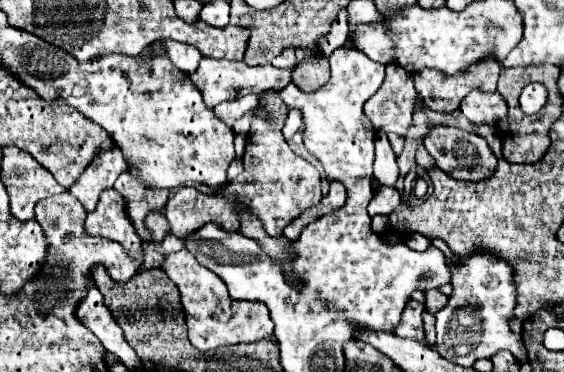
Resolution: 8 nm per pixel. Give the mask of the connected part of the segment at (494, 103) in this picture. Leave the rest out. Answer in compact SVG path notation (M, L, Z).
M473 89L463 101L461 101L461 113L473 123L473 125L495 125L501 119L507 117L509 105L505 97L495 93L485 93L481 89Z

